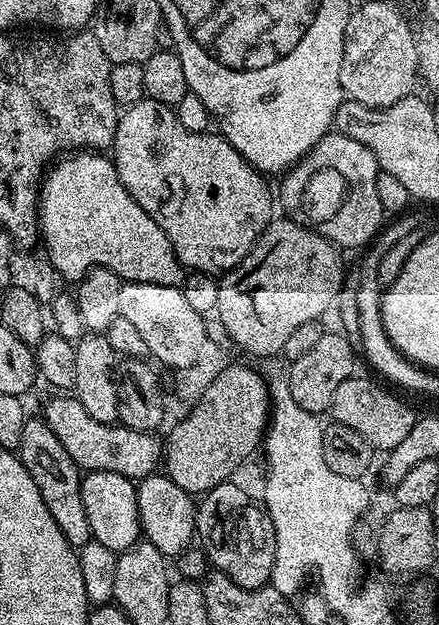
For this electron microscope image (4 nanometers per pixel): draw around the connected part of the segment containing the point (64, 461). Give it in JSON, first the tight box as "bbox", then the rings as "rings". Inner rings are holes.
{"bbox":[17,416,92,547],"rings":[[[28,416],[25,431],[21,431],[17,456],[23,462],[25,471],[29,471],[33,483],[37,483],[37,491],[41,491],[41,499],[45,499],[45,507],[49,507],[49,515],[53,515],[61,535],[65,535],[65,539],[69,539],[69,543],[76,547],[92,541],[89,518],[85,516],[85,503],[81,503],[81,470],[73,463],[73,459],[69,459],[69,451],[61,447],[57,435],[53,435],[42,416]]]}

